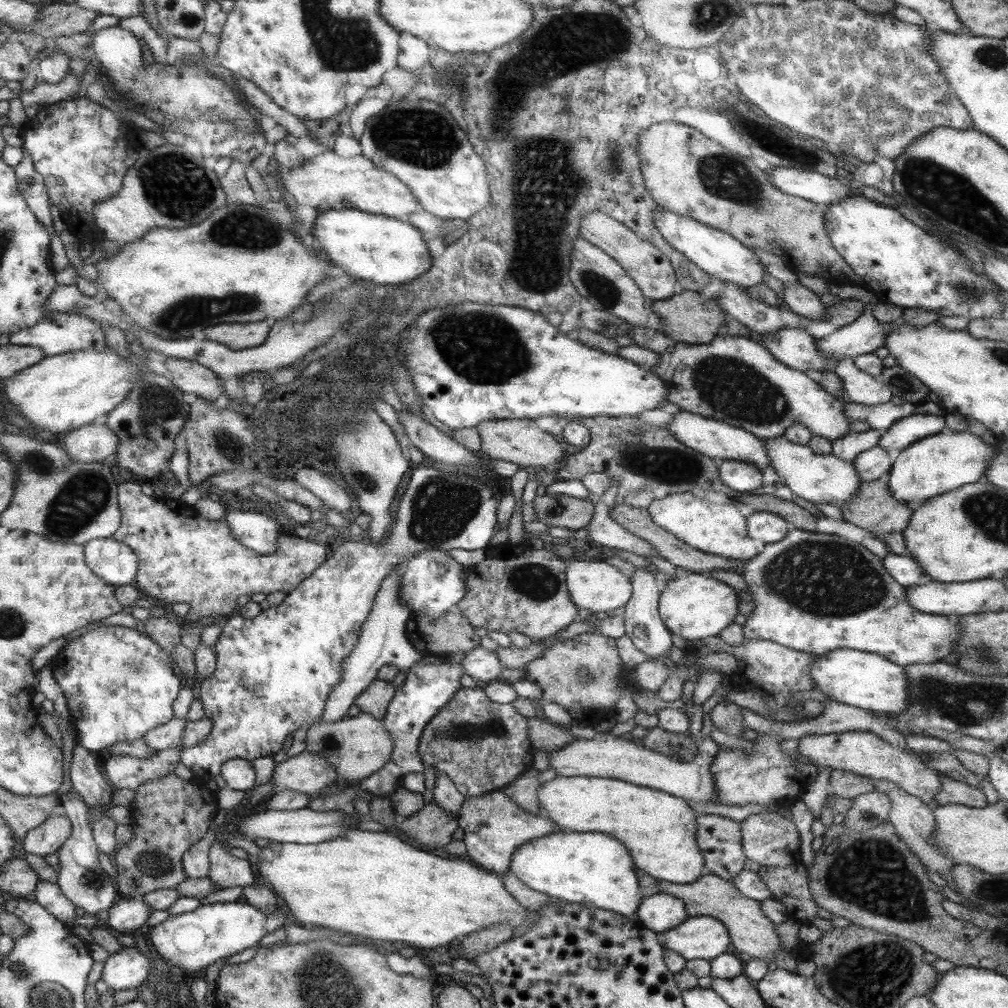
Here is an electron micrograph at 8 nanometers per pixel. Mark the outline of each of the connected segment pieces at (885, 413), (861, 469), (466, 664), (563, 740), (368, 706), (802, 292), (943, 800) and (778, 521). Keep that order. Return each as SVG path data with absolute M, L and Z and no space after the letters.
M890 401L876 406L847 403L844 407L844 414L846 414L848 424L851 421L863 421L869 425L869 429L882 433L897 420L913 415L913 407L907 402L903 402L900 406L895 406Z
M875 445L864 452L859 452L851 462L857 469L860 482L886 479L892 462L885 450Z
M481 646L466 652L460 663L464 668L464 674L475 681L486 683L497 679L502 670L495 652L483 649Z
M540 716L529 718L527 728L528 738L531 739L533 748L547 753L559 750L575 739L568 730L550 724Z
M374 679L364 692L353 700L353 704L356 704L361 713L370 714L381 721L393 694L394 688L391 683Z
M783 284L782 300L795 314L801 314L809 320L821 320L827 307L816 293L799 284Z
M940 774L939 792L933 796L934 804L945 806L945 804L961 804L969 808L983 808L987 805L983 792L974 786L967 785L961 781L955 781L945 774Z
M753 511L748 518L748 534L755 543L767 545L784 539L789 532L787 521L776 513Z

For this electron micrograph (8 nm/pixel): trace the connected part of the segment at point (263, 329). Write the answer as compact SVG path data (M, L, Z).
M264 320L247 323L225 323L204 328L199 336L233 350L259 346L271 329Z

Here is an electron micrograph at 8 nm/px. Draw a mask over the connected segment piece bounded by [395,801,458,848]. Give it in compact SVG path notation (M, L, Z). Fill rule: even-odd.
M431 801L425 803L415 814L399 819L395 828L405 832L410 838L418 839L421 844L441 848L452 840L451 835L458 827L457 819Z

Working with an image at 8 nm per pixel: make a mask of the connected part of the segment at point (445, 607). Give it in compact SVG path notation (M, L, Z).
M429 549L419 551L407 561L407 568L402 572L399 584L399 599L412 613L425 613L435 619L449 610L455 609L465 595L465 572L447 551Z

